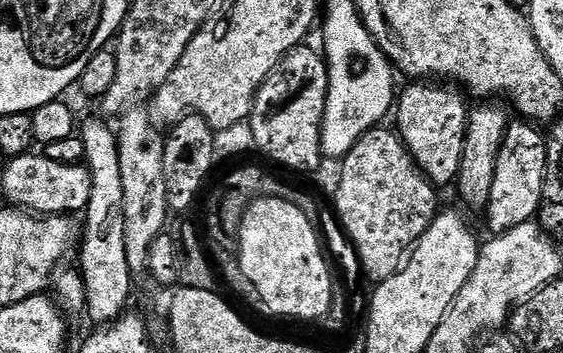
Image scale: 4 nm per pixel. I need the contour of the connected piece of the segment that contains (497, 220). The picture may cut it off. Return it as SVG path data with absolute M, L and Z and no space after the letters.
M513 121L505 130L503 149L499 149L499 161L495 161L495 182L491 185L491 197L487 214L493 235L502 235L515 225L532 223L541 210L541 194L547 165L547 139L542 128L529 121Z

